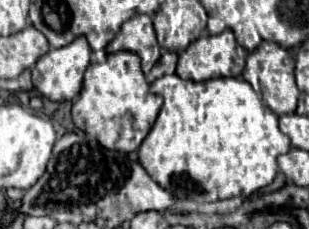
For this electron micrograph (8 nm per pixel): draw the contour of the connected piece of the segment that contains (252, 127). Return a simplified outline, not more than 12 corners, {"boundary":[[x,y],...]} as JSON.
{"boundary":[[184,81],[138,149],[176,205],[270,185],[290,151],[248,81]]}

